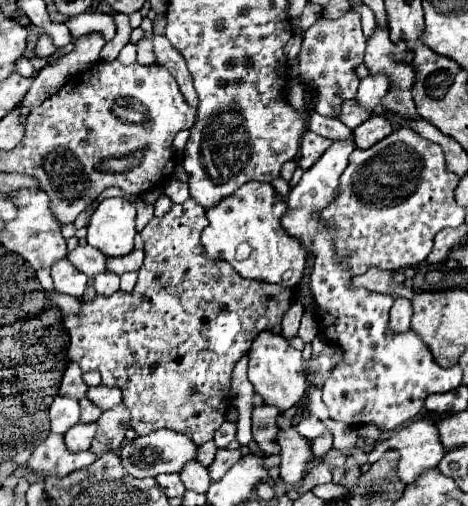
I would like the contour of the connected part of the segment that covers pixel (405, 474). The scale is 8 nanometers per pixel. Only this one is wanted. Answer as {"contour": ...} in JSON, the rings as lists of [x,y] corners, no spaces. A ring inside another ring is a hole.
{"contour":[[[419,419],[407,427],[401,427],[377,447],[381,445],[393,447],[401,453],[397,471],[403,483],[413,483],[423,471],[437,467],[437,463],[445,455],[445,449],[439,439],[439,431],[435,423],[427,419]]]}

